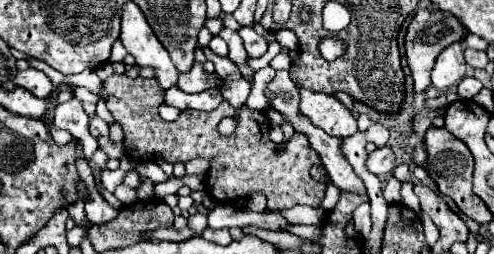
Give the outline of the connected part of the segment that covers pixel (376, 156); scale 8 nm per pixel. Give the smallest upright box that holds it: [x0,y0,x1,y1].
[367,146,395,176]

